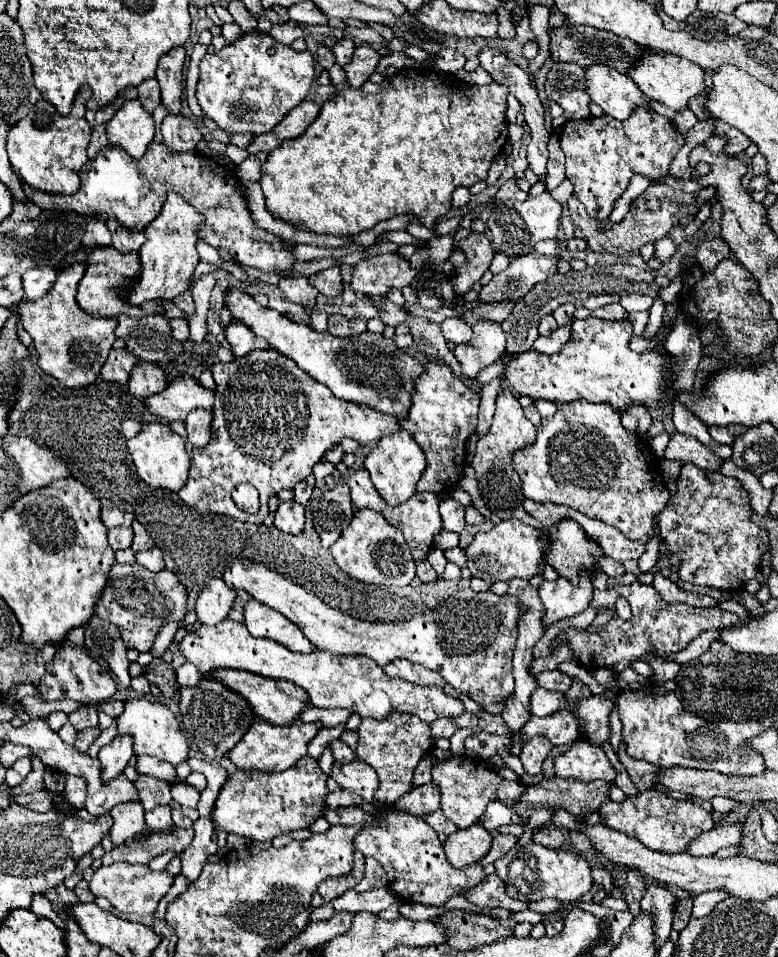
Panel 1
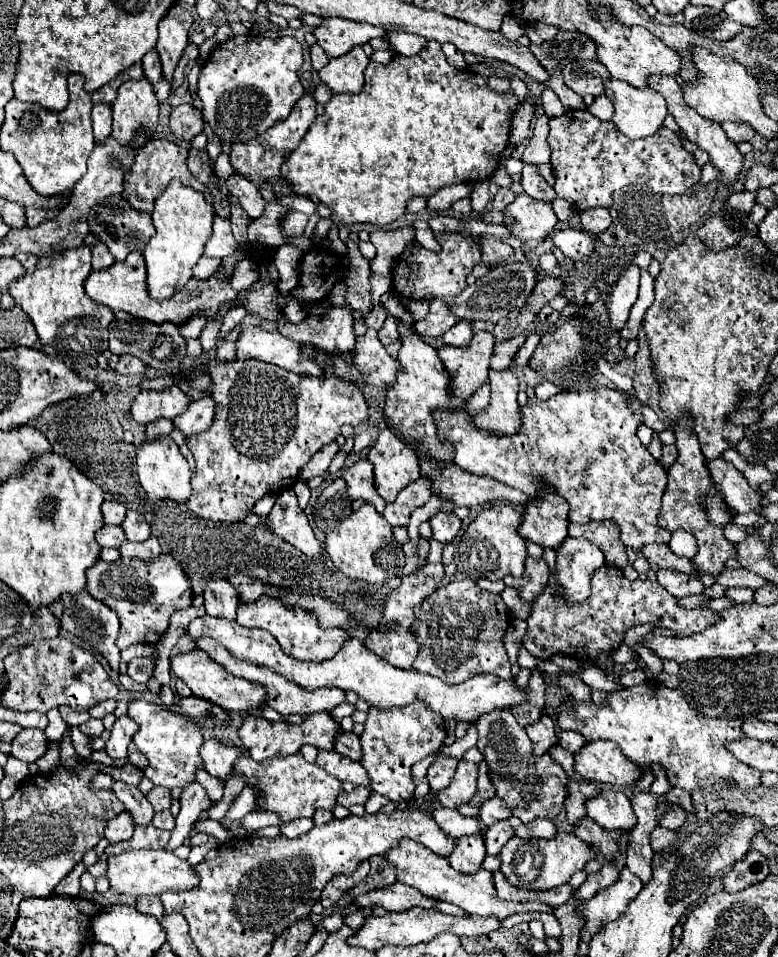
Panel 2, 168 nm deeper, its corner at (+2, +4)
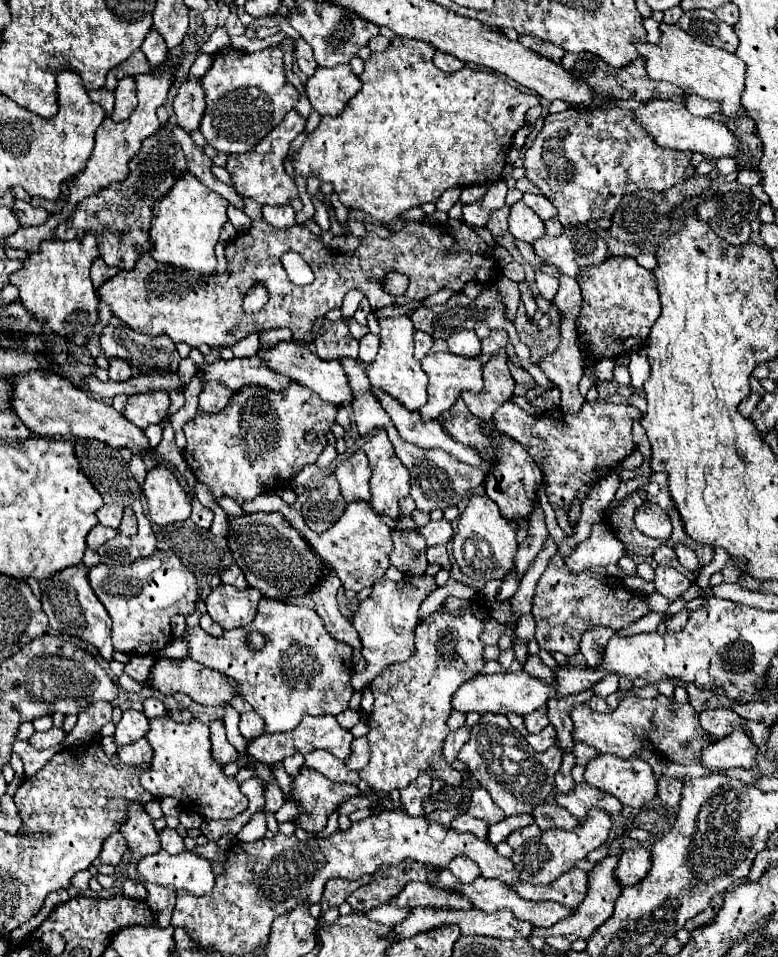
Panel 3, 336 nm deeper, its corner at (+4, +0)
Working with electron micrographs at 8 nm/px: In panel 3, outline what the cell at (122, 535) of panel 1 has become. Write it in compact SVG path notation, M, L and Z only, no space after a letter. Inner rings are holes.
M98 524L98 526L94 526L92 532L88 534L88 546L90 546L92 550L98 550L104 542L108 542L110 538L114 538L116 534L118 534L118 530L114 530L114 528L106 528L106 526Z

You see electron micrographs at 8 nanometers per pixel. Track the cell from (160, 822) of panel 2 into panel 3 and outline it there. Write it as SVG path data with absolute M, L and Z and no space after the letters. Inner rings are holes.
M168 826L160 832L160 846L162 846L162 850L166 850L170 854L180 854L184 850L182 836L174 828L168 828Z

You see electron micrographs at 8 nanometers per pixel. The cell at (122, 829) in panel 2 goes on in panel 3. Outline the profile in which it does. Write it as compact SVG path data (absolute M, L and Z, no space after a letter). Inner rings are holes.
M114 832L112 836L108 836L108 838L104 840L104 846L102 846L100 858L102 858L104 864L118 866L120 860L122 860L124 850L126 850L126 838L122 836L122 832Z

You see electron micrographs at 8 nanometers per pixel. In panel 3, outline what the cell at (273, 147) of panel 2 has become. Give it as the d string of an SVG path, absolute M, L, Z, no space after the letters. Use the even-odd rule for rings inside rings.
M290 110L284 116L282 124L278 124L278 128L274 128L274 132L270 132L264 140L260 140L252 150L248 150L244 154L230 154L226 170L232 176L236 192L242 196L248 196L260 204L270 204L270 206L290 204L290 200L294 200L298 196L298 188L296 188L294 180L284 172L284 160L288 156L292 140L298 134L302 134L304 128L306 128L306 118L300 116L296 110Z

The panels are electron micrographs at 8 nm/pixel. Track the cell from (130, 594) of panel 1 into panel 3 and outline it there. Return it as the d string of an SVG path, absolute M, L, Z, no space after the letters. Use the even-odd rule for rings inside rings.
M156 550L148 558L140 558L130 566L94 566L88 572L90 586L98 600L104 604L112 618L112 644L114 650L124 652L124 654L156 654L160 652L170 640L172 640L172 630L170 630L170 618L174 614L190 616L194 612L194 604L198 598L198 584L194 574L178 560L176 554L172 552L160 552Z

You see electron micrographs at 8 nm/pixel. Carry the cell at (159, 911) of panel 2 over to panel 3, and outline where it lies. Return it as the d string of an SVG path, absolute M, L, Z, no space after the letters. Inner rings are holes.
M126 880L124 882L124 896L128 896L128 898L134 898L134 900L146 900L146 888L144 888L144 884L142 882L138 882L138 880Z

